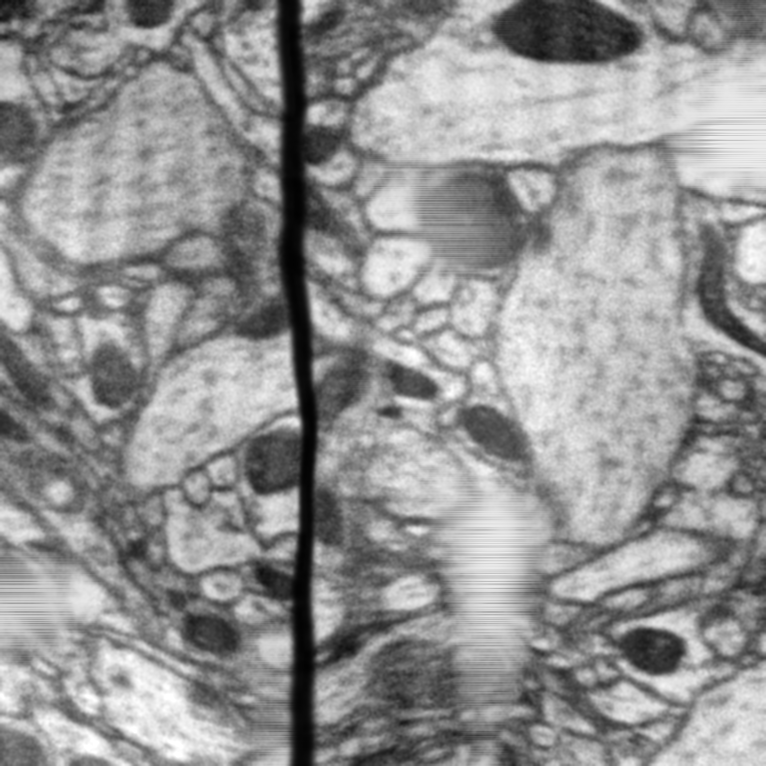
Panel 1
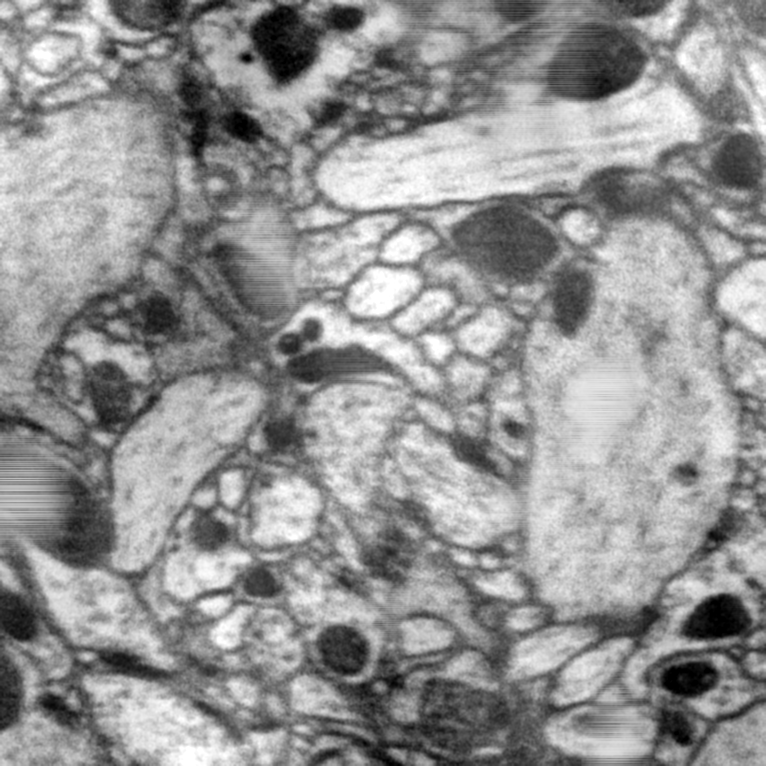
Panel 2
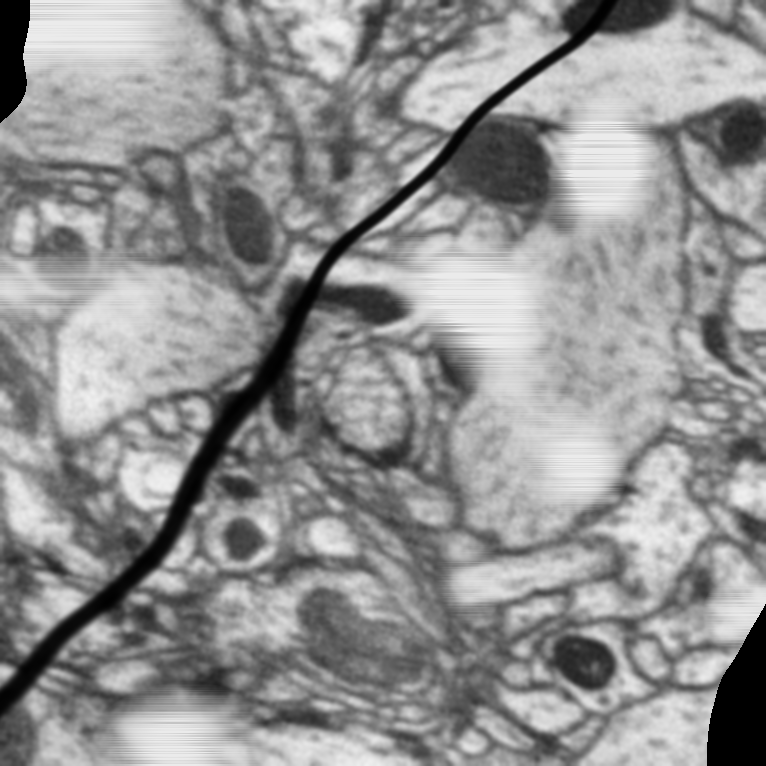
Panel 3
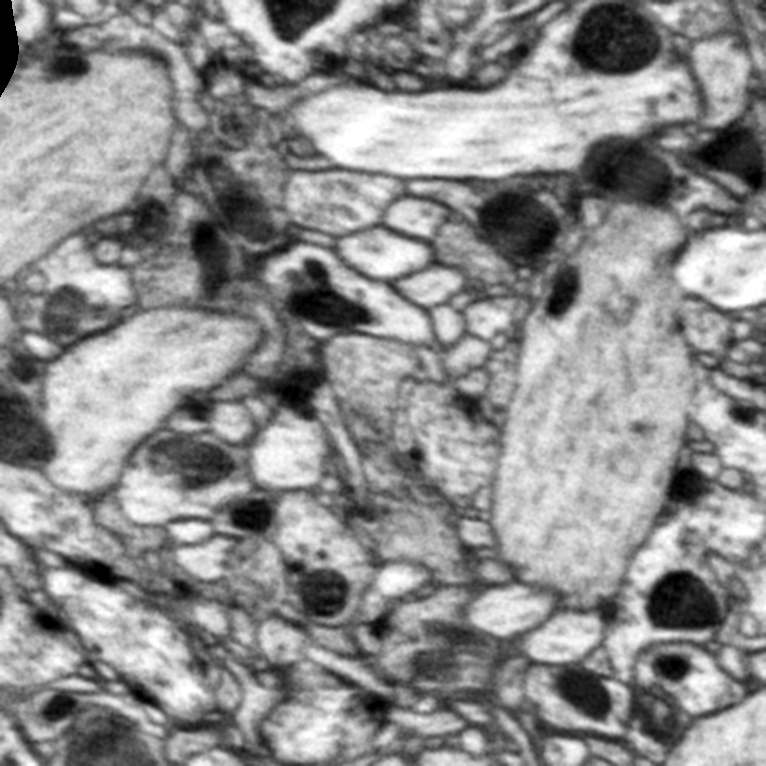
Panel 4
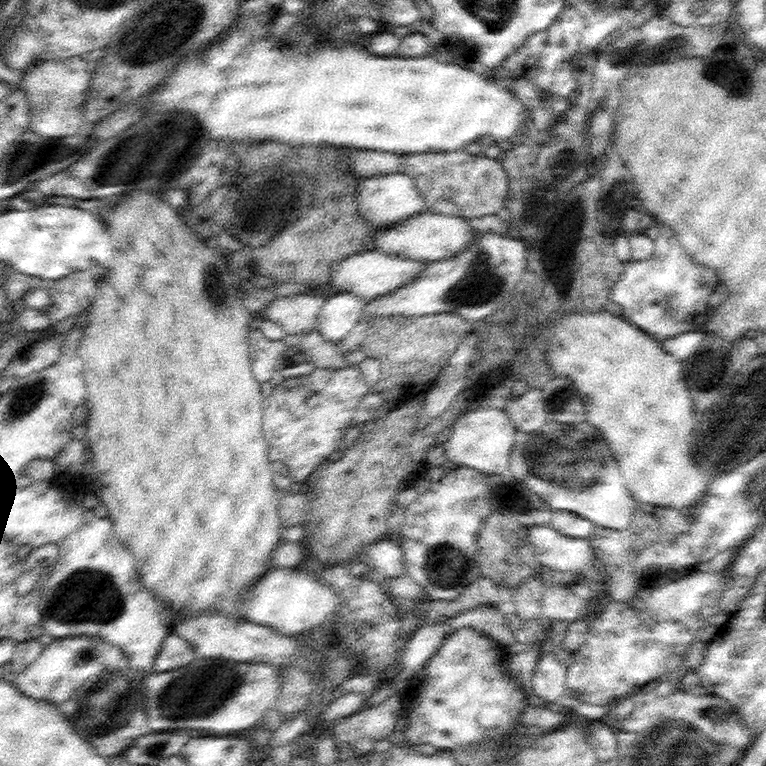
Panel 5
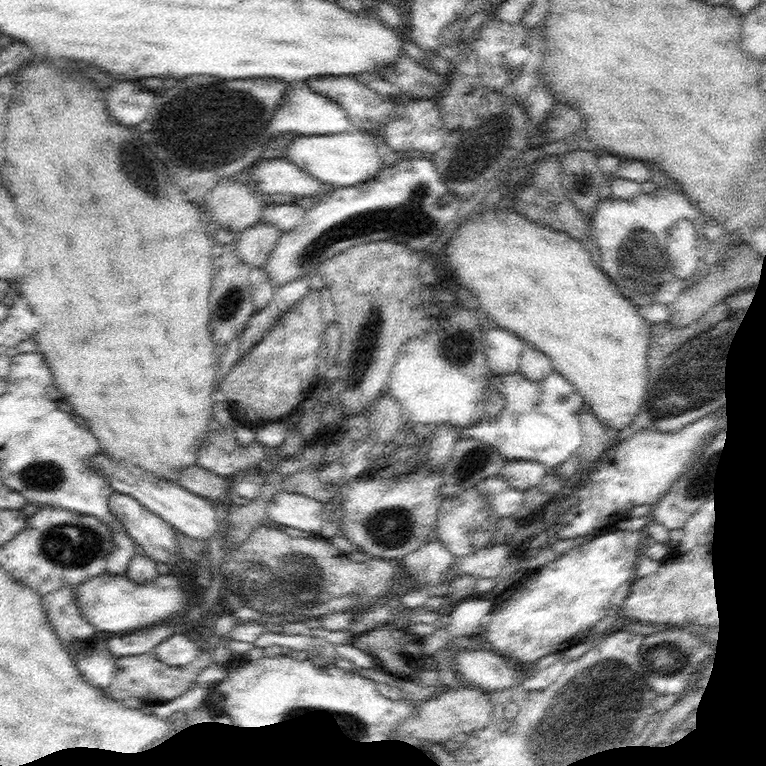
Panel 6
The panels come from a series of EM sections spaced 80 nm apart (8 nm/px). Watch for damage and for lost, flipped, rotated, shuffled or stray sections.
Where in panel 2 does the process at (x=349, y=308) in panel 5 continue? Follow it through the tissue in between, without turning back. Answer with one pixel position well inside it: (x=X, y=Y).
(x=438, y=346)

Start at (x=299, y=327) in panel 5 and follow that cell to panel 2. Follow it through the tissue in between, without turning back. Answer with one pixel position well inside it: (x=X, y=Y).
(x=485, y=334)

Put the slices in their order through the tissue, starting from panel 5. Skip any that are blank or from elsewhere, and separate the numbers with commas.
5, 4, 2, 6, 3, 1

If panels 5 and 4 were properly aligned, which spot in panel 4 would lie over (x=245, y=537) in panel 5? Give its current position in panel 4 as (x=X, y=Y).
(x=523, y=555)

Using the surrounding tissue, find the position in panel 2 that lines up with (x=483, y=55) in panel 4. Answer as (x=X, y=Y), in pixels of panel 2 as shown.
(x=466, y=88)

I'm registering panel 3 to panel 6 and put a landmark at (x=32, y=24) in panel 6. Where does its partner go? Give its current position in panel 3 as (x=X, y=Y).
(x=666, y=96)

